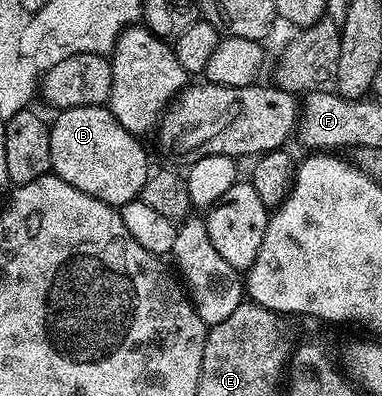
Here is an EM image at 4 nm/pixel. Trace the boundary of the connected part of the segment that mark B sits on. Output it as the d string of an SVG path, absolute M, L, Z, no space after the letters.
M100 105L64 109L50 125L52 163L55 177L72 183L80 191L100 199L106 205L121 207L141 194L152 172L146 149L139 138Z

